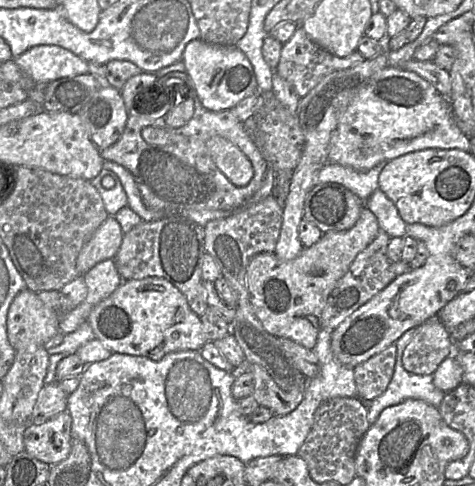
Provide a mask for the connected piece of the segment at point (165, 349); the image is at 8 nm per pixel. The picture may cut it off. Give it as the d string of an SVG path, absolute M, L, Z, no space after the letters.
M146 277L140 280L122 279L119 287L92 309L87 322L91 326L95 338L112 353L146 356L154 361L161 360L171 352L199 351L207 342L200 316L190 309L186 297L171 282L159 277Z

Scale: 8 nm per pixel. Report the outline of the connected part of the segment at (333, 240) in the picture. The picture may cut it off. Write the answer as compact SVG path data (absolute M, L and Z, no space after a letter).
M364 206L358 221L351 229L324 233L315 244L304 247L302 252L292 260L281 260L275 252L256 254L247 267L246 278L251 305L265 330L278 338L287 338L307 349L313 349L322 329L321 314L330 293L348 271L358 253L375 239L378 232L376 217Z

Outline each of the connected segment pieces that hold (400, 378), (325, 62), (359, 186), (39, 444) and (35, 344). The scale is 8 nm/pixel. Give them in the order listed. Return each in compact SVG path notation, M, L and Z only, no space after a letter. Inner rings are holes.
M416 328L407 330L397 341L396 361L392 379L386 390L377 398L366 402L368 422L374 424L380 413L387 407L397 405L407 399L423 400L439 407L445 392L435 387L432 374L418 375L408 372L402 364L402 356Z
M300 26L292 37L283 44L275 72L288 81L297 95L305 97L326 75L362 63L365 58L357 50L346 57L338 57L318 46Z
M381 162L366 171L357 171L335 163L327 163L317 175L317 184L332 182L344 186L357 197L366 201L379 189L379 174L386 162Z
M64 411L52 419L29 425L24 432L25 450L49 465L66 459L72 446L72 417Z
M26 288L15 296L9 307L8 340L15 351L35 351L60 332L59 324L58 312Z

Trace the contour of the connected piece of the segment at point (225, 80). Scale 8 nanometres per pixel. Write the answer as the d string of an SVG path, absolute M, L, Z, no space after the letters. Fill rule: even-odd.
M193 39L186 45L182 60L202 105L208 110L230 110L244 98L260 92L257 91L251 62L236 46L215 45L202 39Z

